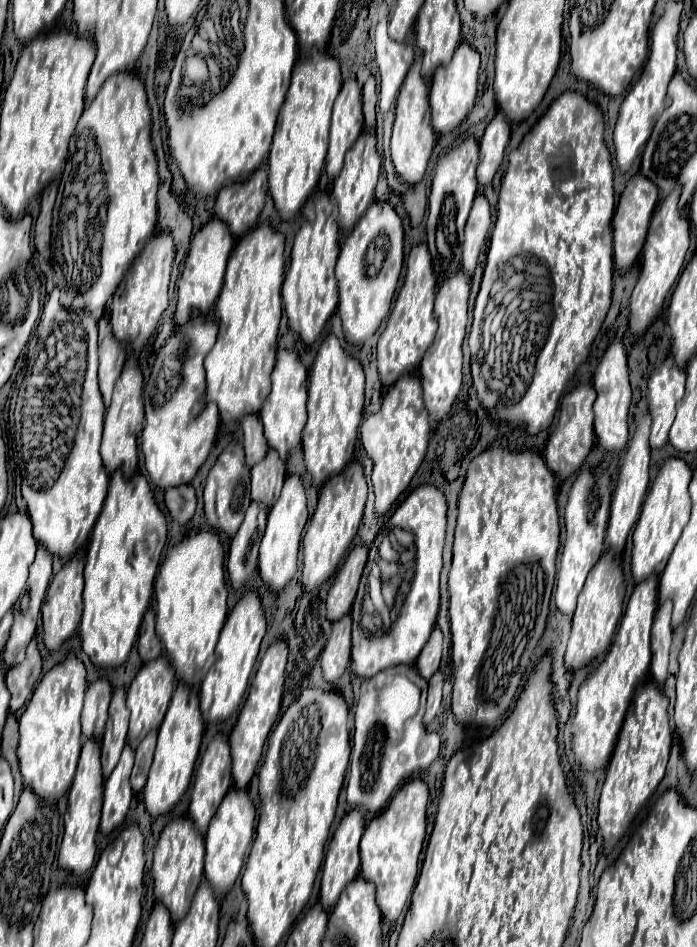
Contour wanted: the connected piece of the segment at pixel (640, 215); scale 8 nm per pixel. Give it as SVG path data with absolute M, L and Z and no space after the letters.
M635 174L627 182L623 194L619 196L619 204L617 204L617 210L613 216L613 260L615 260L617 268L627 270L635 262L635 258L639 256L641 246L645 242L645 234L649 228L653 208L657 206L657 200L659 200L657 186L649 178L645 178L643 174Z

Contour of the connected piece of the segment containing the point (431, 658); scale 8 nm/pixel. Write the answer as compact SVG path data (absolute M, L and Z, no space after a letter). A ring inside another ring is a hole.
M435 626L431 632L429 642L425 644L425 648L421 650L419 658L417 658L417 670L419 674L429 680L437 670L439 670L439 662L441 662L441 642L443 642L443 634L441 630Z

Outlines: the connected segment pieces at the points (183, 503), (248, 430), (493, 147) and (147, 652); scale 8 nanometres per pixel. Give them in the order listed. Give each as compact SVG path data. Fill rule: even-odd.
M187 484L187 486L177 486L177 488L167 488L165 506L173 520L177 520L179 524L187 524L193 518L195 506L197 506L197 496L195 496L193 486Z
M247 414L241 418L241 430L243 430L243 444L245 444L245 462L249 466L263 460L267 452L267 442L263 436L263 426L255 414Z
M499 110L495 118L487 124L485 134L479 142L479 166L477 166L477 180L479 184L489 184L503 162L505 146L509 142L509 122L505 114Z
M147 610L141 628L139 628L139 640L137 640L137 648L139 648L139 656L143 662L151 662L153 658L163 654L163 646L161 640L155 634L155 612Z

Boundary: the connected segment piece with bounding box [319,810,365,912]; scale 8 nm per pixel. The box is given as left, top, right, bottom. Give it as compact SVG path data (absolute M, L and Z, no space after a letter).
M351 810L351 812L347 812L347 814L341 818L341 822L339 822L339 826L337 826L337 830L335 830L331 842L329 842L329 848L327 848L327 854L325 854L325 862L323 862L321 892L319 892L319 896L321 896L321 906L323 906L327 912L335 906L335 902L337 902L341 890L343 890L353 878L357 878L357 874L359 874L359 840L361 840L361 836L363 836L363 830L365 830L365 822L363 822L361 812L359 812L359 810Z

